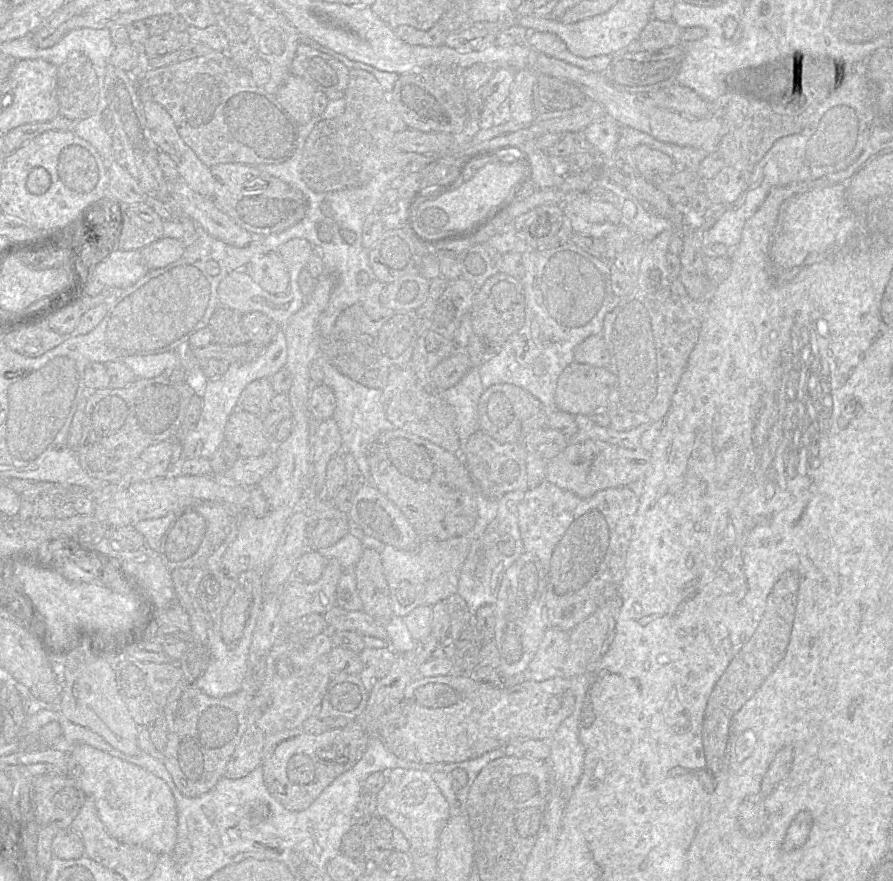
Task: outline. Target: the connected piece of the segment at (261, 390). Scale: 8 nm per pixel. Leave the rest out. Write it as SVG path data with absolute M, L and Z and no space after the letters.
M269 378L256 379L241 392L237 408L263 417L275 394Z

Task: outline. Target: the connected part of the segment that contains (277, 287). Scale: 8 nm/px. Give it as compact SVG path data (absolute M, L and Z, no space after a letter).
M277 252L254 257L243 269L254 282L268 293L279 295L288 292L290 275Z

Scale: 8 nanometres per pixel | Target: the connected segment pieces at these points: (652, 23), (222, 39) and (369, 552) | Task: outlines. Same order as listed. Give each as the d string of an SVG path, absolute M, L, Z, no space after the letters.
M651 18L637 41L642 51L657 51L681 43L681 28L673 21L664 22Z
M212 25L207 28L189 26L186 31L191 41L171 53L152 57L148 56L147 64L150 69L177 64L192 58L207 55L212 51L227 52L230 47L229 41L217 25Z
M364 548L354 571L363 610L374 621L386 626L393 617L393 612L381 553L371 548Z

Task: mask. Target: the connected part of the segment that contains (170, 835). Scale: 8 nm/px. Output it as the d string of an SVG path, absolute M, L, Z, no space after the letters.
M74 744L69 749L68 772L96 805L106 831L117 840L157 854L171 854L177 841L175 798L165 781L151 772L96 749Z

